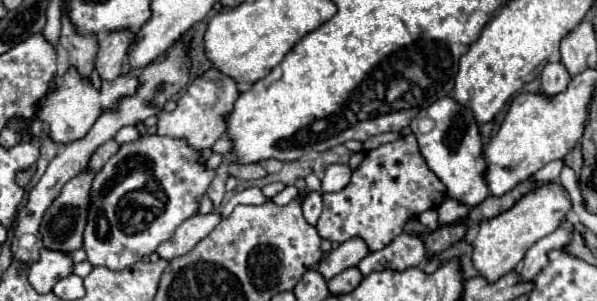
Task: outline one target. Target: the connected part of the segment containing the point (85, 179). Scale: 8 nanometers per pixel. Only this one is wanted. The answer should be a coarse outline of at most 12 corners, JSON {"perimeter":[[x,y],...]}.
{"perimeter":[[102,144],[64,184],[40,224],[48,250],[82,248],[92,180],[120,150]]}

